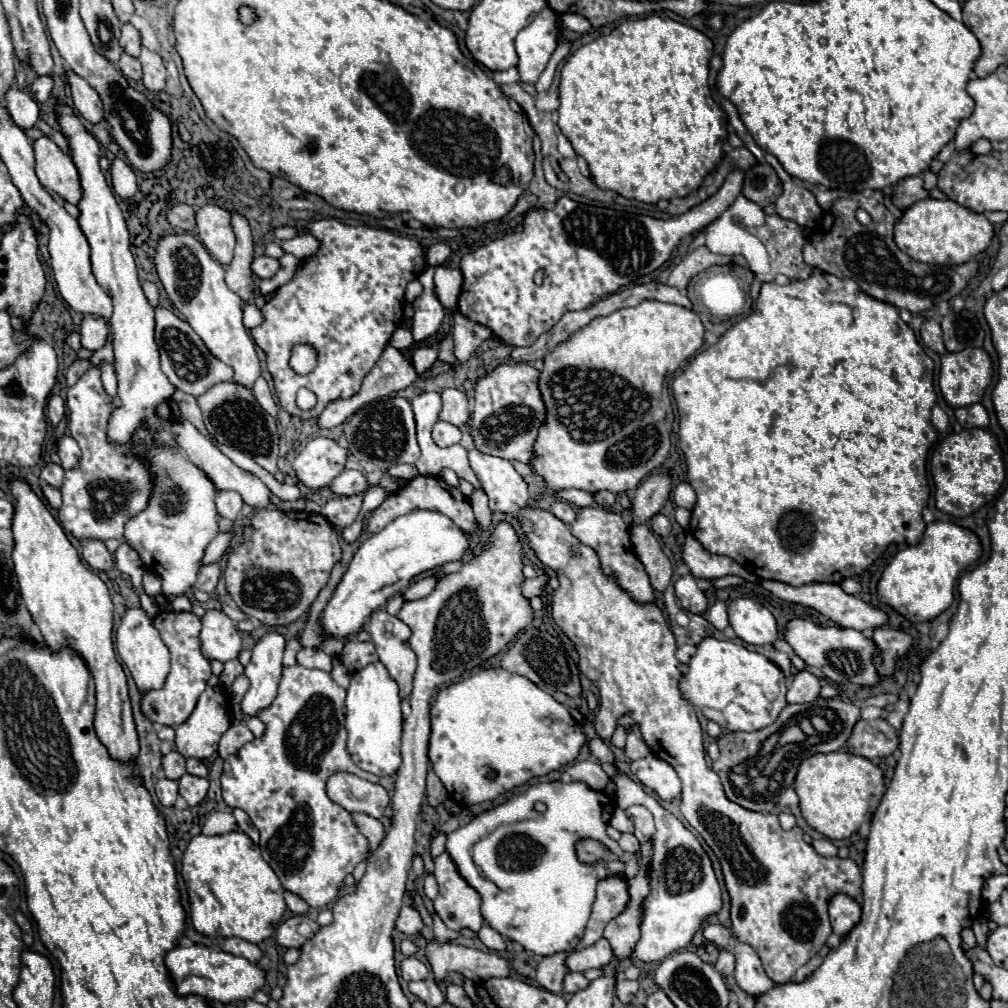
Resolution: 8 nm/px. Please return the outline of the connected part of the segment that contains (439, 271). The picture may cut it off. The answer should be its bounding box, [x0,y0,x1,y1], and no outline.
[434,266,462,308]

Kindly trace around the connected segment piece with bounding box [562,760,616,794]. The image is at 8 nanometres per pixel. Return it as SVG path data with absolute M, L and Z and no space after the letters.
M574 762L570 764L564 772L562 772L562 782L574 782L574 780L582 780L586 782L590 788L596 790L604 790L608 794L616 792L616 786L612 784L612 780L608 778L608 774L600 768L600 764L596 762Z

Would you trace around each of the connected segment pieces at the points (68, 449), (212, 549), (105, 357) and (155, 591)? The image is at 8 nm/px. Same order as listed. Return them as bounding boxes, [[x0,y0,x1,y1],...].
[[56,436,80,470],[202,532,230,564],[88,334,114,366],[142,572,162,596]]

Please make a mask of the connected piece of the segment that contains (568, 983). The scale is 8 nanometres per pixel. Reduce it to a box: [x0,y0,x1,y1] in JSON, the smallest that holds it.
[564,972,590,994]

